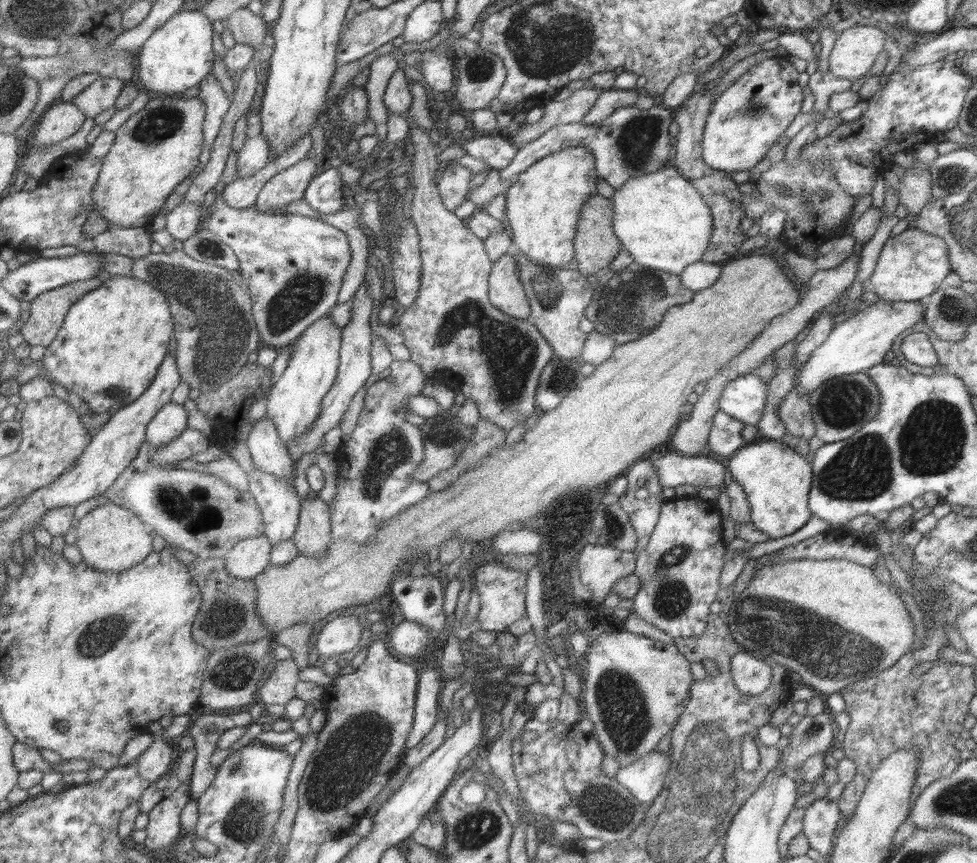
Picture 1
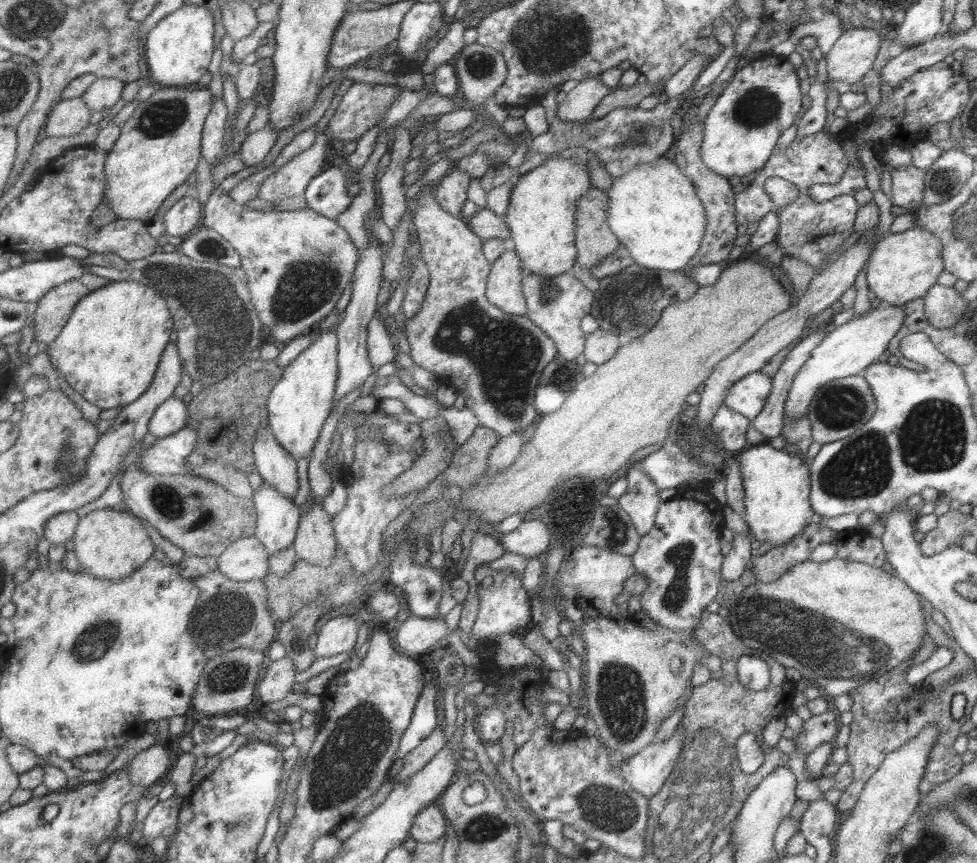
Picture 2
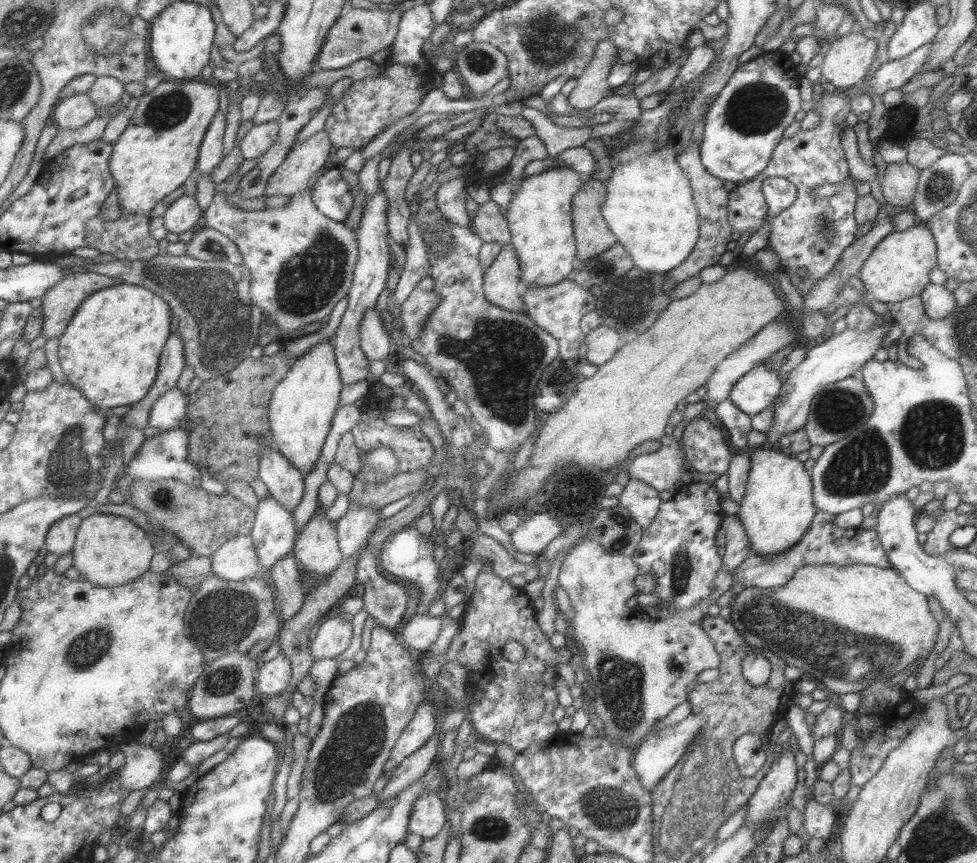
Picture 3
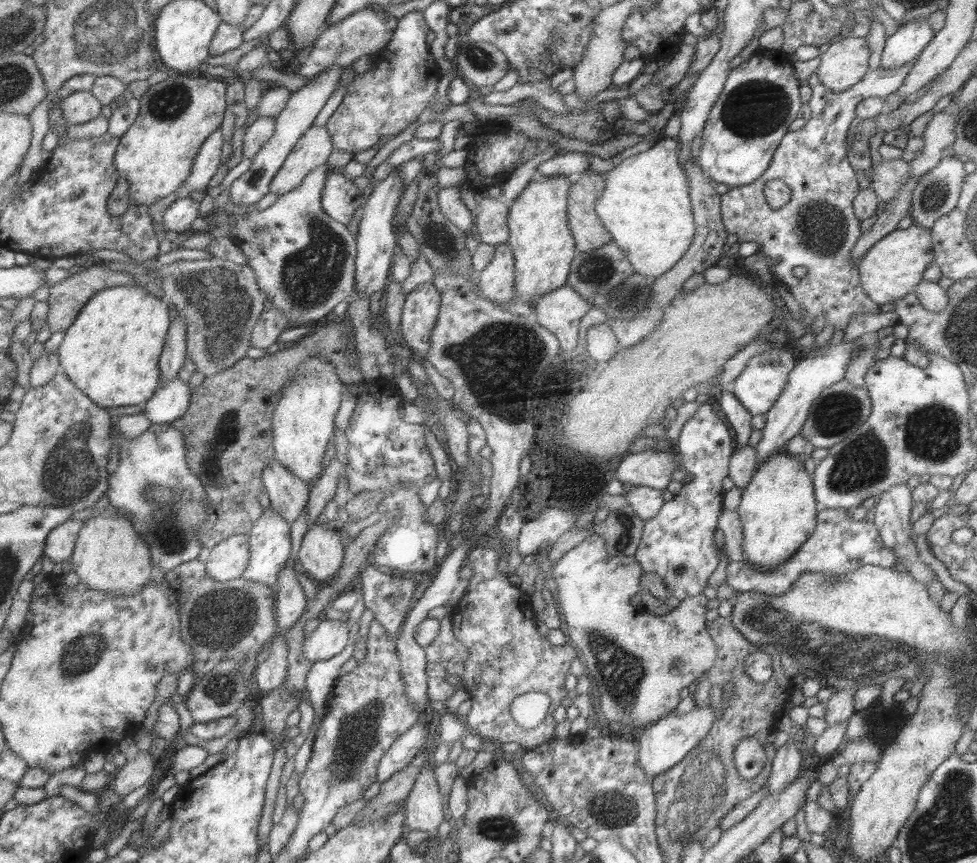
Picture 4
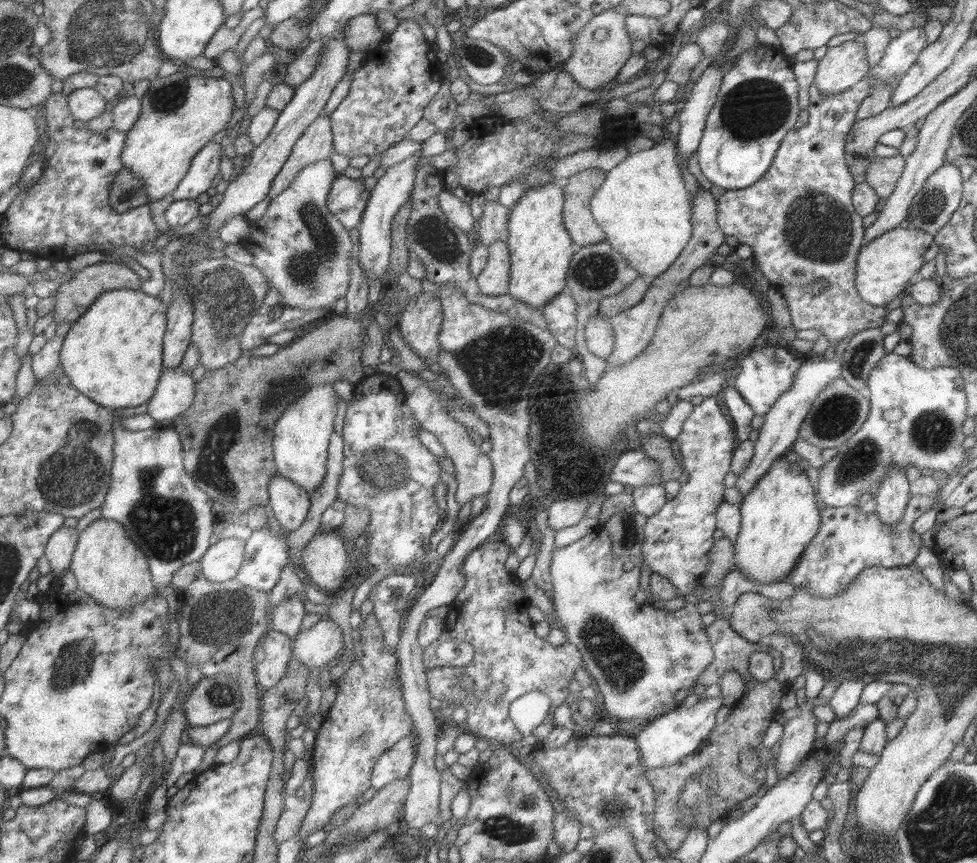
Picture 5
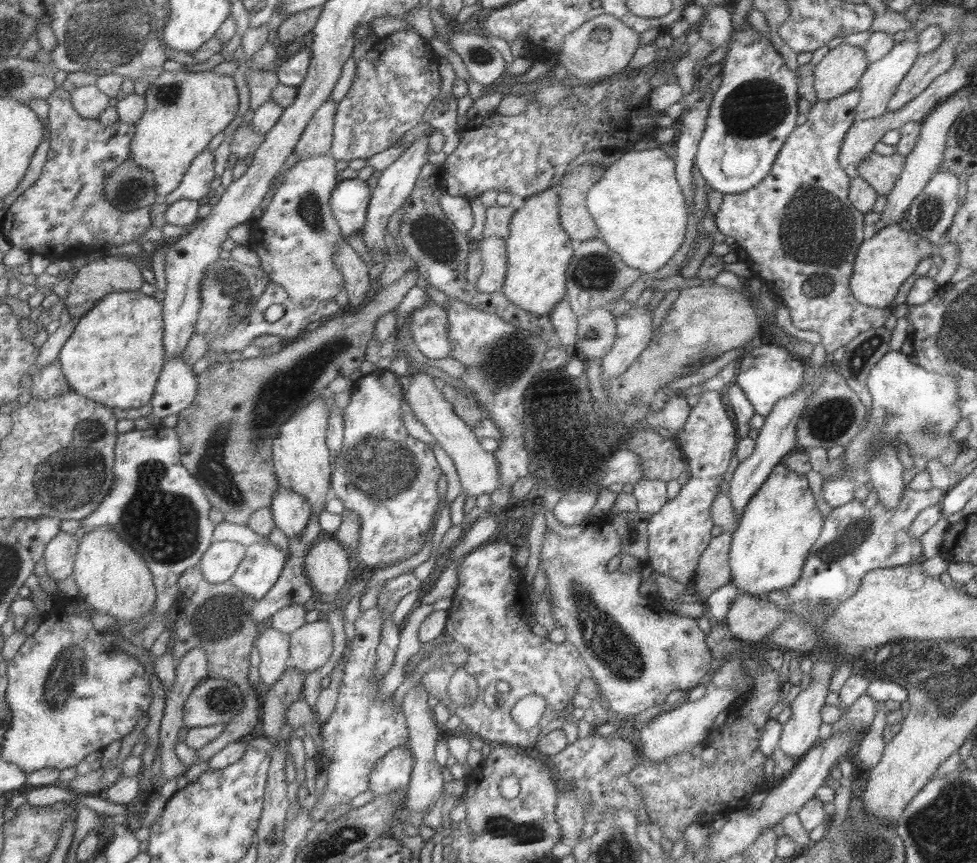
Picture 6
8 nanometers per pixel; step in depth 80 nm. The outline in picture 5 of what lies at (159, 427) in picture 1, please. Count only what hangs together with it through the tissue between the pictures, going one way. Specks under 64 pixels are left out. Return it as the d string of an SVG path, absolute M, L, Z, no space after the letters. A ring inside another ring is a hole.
M181 367L167 368L157 388L157 393L148 402L148 414L160 424L173 423L181 417L196 398L197 382Z

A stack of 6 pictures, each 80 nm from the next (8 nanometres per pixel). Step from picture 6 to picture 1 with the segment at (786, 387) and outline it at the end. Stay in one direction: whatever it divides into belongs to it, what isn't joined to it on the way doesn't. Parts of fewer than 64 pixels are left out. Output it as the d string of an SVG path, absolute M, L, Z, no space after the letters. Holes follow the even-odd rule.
M745 374L725 382L717 401L718 411L741 422L755 427L768 393L768 384L761 382L755 375Z

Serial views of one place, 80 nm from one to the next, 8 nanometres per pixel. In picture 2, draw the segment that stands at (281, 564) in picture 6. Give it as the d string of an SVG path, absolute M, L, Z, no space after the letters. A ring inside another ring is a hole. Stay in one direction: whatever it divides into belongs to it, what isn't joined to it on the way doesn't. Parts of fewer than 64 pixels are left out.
M265 480L254 492L258 510L257 535L270 556L292 546L299 529L300 510L290 498Z

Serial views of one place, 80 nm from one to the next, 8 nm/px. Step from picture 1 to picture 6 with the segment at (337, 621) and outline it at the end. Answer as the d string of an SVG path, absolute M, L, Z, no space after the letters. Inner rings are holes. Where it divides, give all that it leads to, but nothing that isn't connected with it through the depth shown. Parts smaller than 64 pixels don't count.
M321 618L306 622L291 634L291 657L288 666L309 674L325 664L333 650L333 630Z

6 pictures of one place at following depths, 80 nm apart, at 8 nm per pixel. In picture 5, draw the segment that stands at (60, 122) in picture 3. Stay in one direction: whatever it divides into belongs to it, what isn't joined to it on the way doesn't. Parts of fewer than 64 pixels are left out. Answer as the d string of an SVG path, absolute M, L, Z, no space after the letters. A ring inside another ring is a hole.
M79 88L69 96L69 108L79 124L101 116L107 108L107 100L96 88Z

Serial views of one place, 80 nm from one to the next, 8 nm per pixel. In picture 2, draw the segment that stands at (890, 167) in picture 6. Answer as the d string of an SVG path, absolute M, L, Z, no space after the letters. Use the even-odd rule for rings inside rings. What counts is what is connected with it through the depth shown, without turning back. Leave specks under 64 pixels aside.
M912 164L891 167L888 170L891 178L891 204L914 214L922 202L925 171Z

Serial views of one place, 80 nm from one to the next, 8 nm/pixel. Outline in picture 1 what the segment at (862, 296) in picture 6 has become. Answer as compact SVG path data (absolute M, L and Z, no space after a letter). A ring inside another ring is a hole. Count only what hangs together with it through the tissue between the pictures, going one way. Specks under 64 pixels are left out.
M909 227L883 243L867 287L877 294L879 299L889 302L921 302L944 284L943 278L949 272L951 267L945 241L938 236Z

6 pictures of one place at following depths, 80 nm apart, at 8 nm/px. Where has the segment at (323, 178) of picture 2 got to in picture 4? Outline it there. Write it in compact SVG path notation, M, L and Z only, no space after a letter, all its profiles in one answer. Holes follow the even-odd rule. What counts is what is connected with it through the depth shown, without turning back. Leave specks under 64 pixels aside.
M330 169L327 179L328 182L320 198L322 207L329 218L346 225L364 198L357 186L353 185L353 180L346 178L340 170Z

